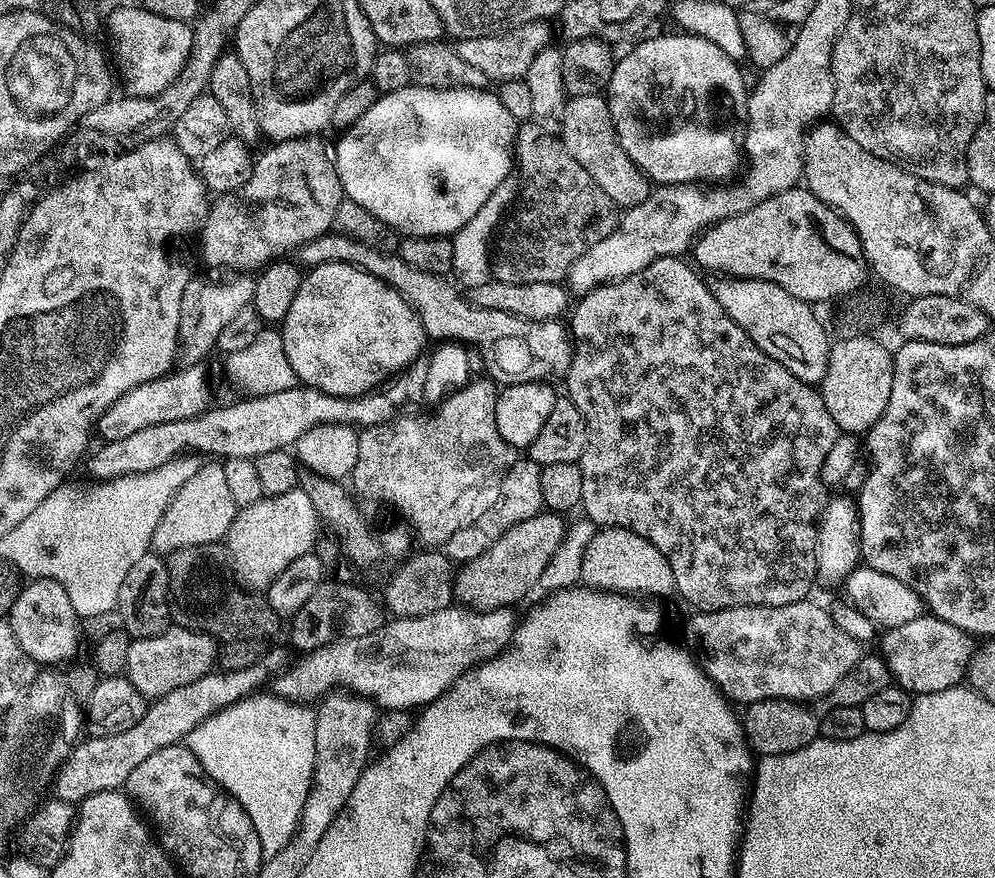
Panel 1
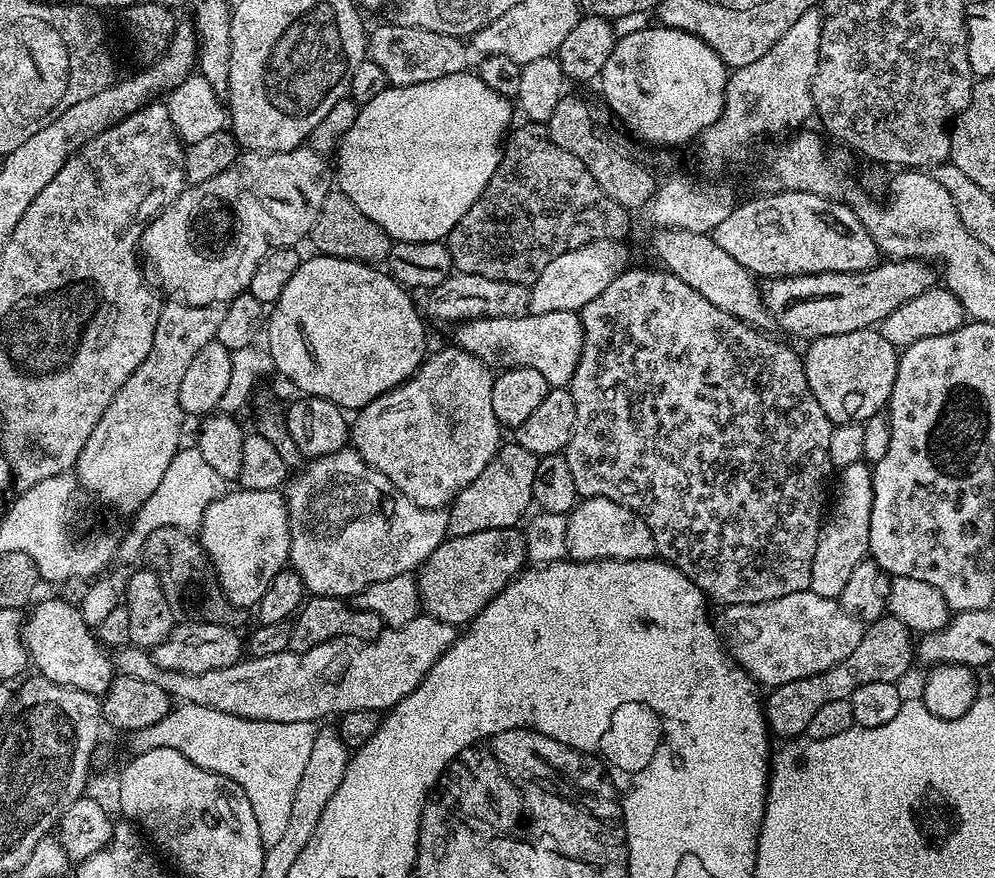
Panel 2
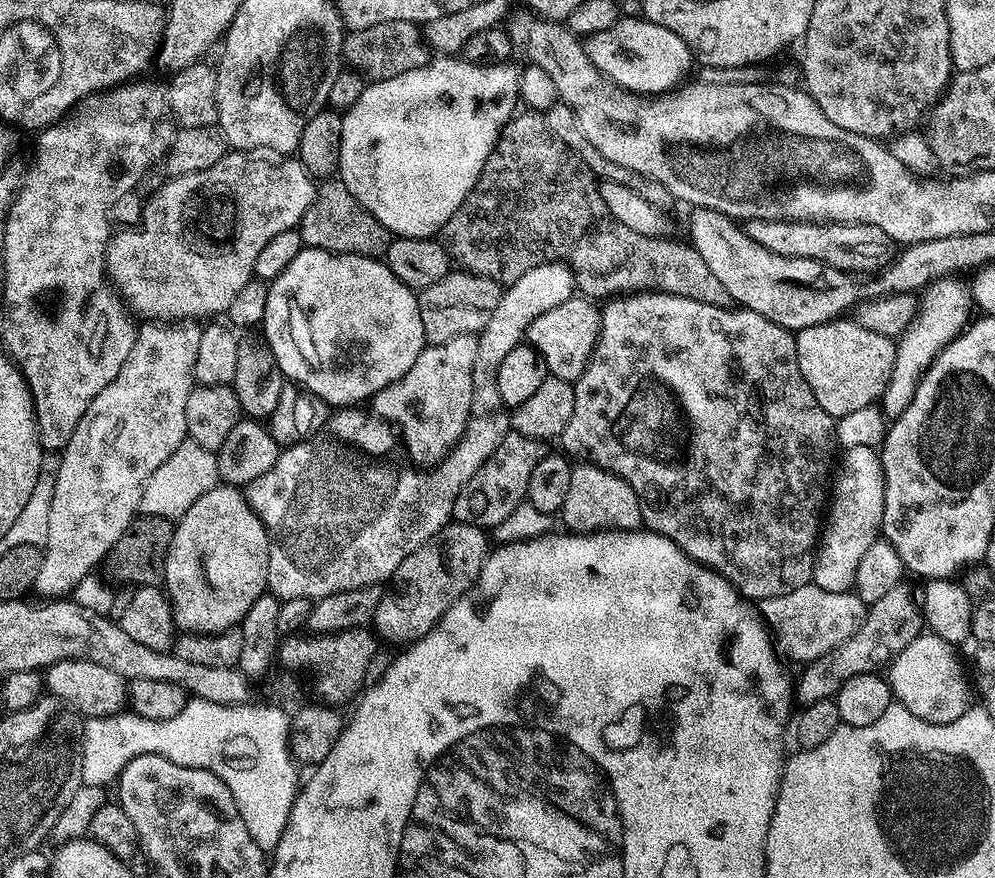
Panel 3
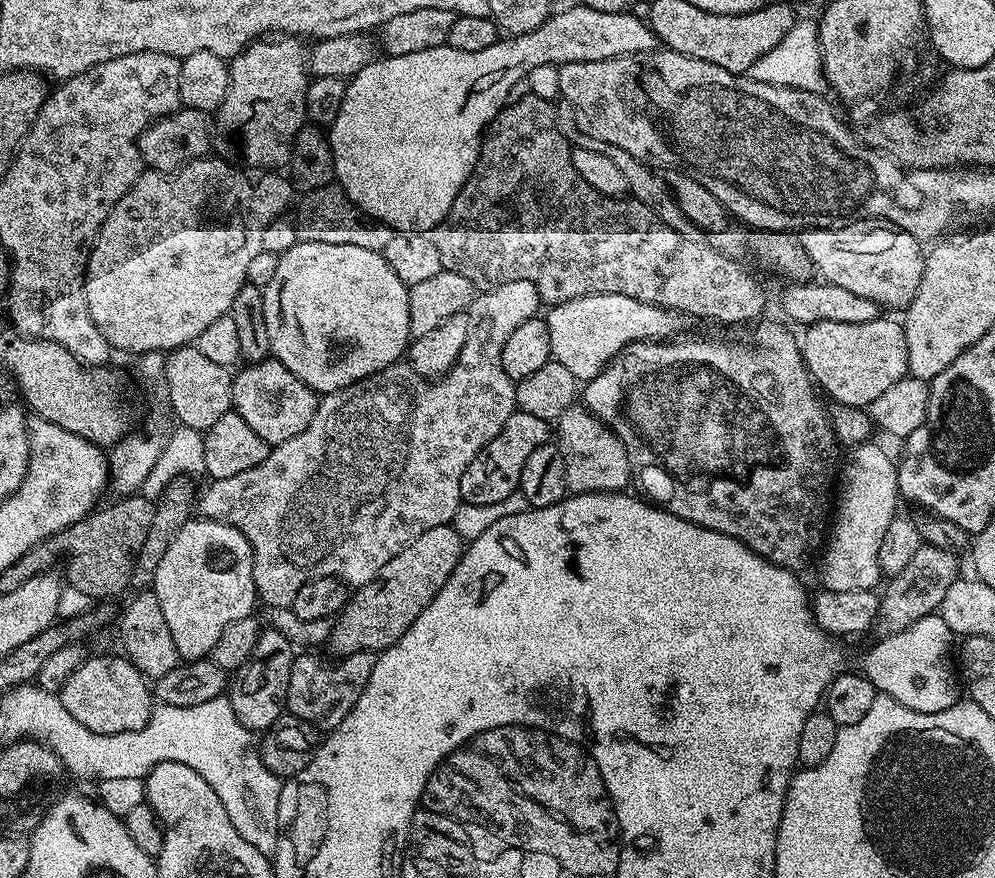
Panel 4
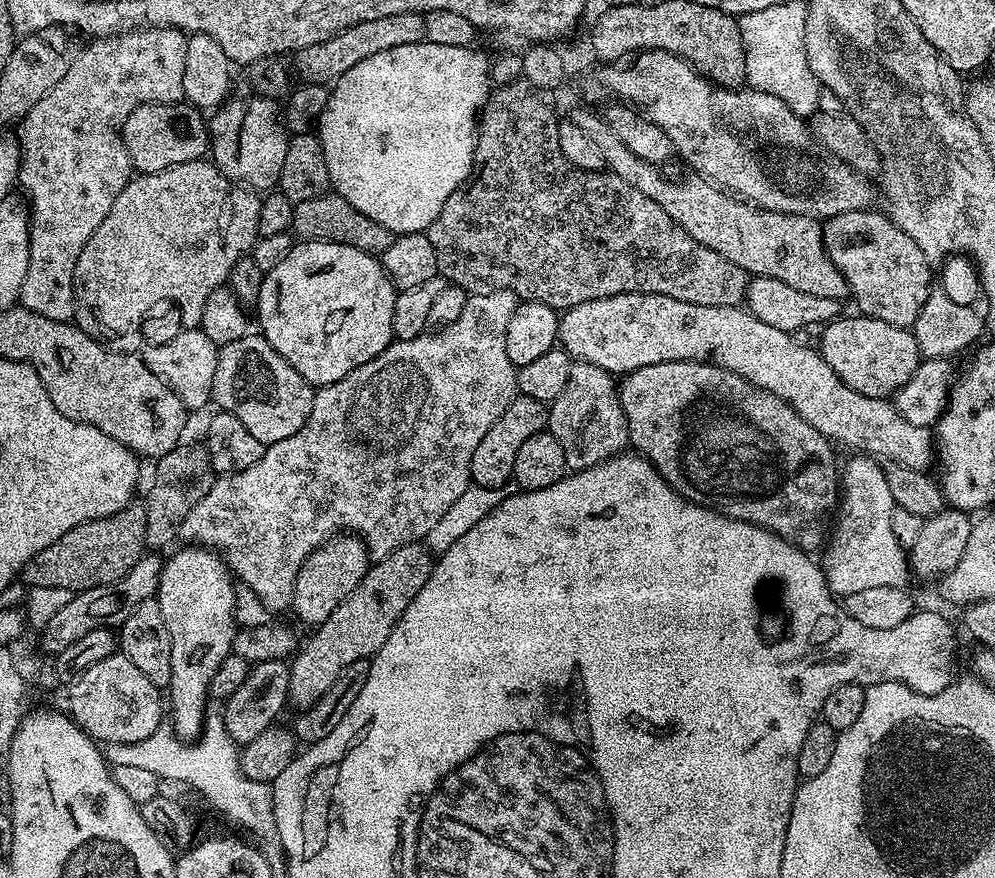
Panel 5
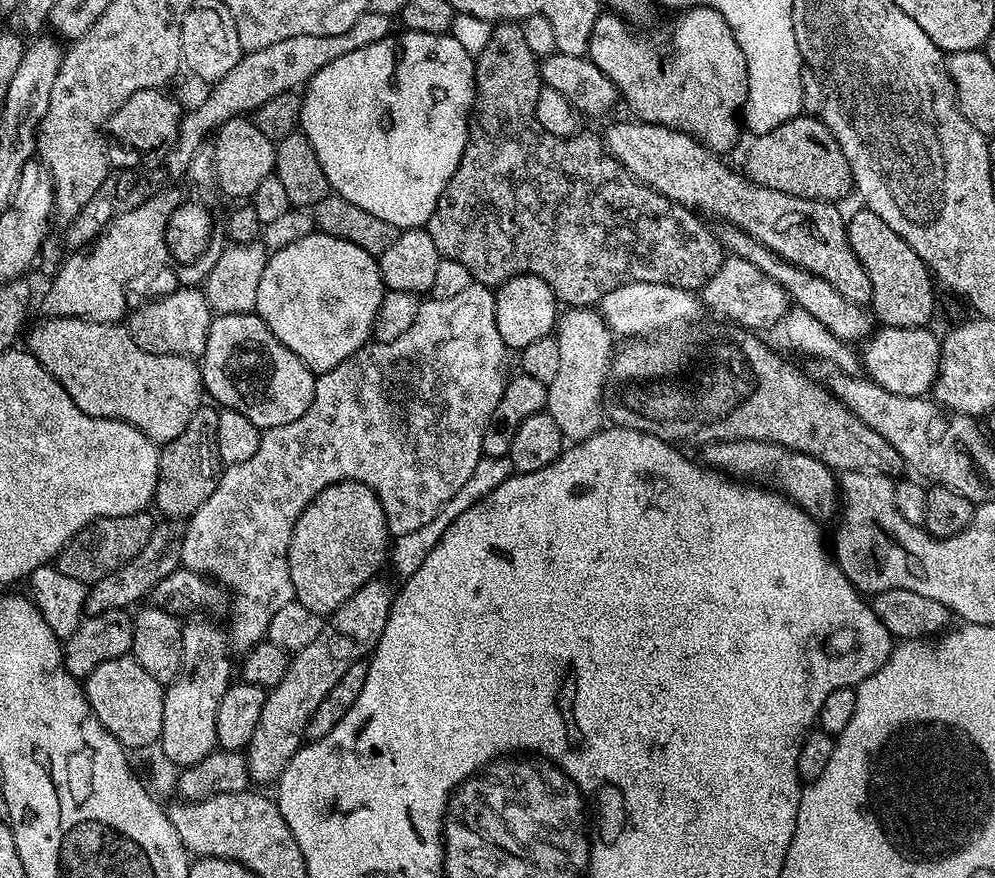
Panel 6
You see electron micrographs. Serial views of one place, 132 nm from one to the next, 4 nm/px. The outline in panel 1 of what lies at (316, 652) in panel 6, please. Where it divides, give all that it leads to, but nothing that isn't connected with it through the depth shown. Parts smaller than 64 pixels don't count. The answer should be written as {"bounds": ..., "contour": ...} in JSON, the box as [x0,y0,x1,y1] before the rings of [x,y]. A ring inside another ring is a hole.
{"bounds":[454,510,566,612],"contour":[[[541,510],[534,518],[518,522],[506,530],[482,554],[473,560],[463,561],[454,572],[454,596],[463,607],[473,612],[492,612],[495,608],[516,606],[516,603],[533,587],[539,585],[542,570],[563,540],[566,531],[565,517]]]}

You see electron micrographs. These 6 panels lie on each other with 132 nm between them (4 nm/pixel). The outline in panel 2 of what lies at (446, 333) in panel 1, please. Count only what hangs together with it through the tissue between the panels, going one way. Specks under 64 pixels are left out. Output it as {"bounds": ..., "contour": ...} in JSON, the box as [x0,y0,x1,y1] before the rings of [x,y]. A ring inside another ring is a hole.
{"bounds":[455,312,584,388],"contour":[[[547,312],[519,316],[487,316],[463,321],[455,329],[455,347],[464,348],[489,366],[529,368],[546,378],[549,388],[568,388],[582,354],[584,331],[575,312]]]}

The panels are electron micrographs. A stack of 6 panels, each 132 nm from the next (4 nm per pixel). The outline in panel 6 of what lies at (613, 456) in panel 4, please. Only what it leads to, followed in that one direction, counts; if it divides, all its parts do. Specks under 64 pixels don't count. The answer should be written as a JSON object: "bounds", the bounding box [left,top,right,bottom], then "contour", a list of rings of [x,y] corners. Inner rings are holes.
{"bounds":[546,307,614,442],"contour":[[[569,307],[565,312],[568,313],[559,317],[558,327],[554,332],[562,362],[554,382],[547,384],[546,411],[550,418],[554,418],[554,422],[558,422],[558,430],[563,434],[565,441],[579,442],[601,431],[606,424],[604,384],[606,388],[612,370],[614,333],[595,307]]]}

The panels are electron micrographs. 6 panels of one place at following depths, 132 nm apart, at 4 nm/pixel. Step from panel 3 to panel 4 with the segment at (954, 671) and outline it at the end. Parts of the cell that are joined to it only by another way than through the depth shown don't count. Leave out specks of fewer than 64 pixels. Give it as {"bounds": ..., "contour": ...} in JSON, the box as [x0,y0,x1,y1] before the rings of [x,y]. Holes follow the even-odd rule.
{"bounds":[862,614,958,714],"contour":[[[933,614],[914,622],[901,632],[884,634],[879,637],[881,640],[869,650],[864,656],[864,668],[862,675],[869,680],[877,690],[877,693],[894,698],[902,702],[910,710],[918,710],[922,714],[934,714],[946,710],[958,703],[956,696],[956,684],[958,688],[958,672],[954,667],[954,633],[950,626],[938,614]]]}

